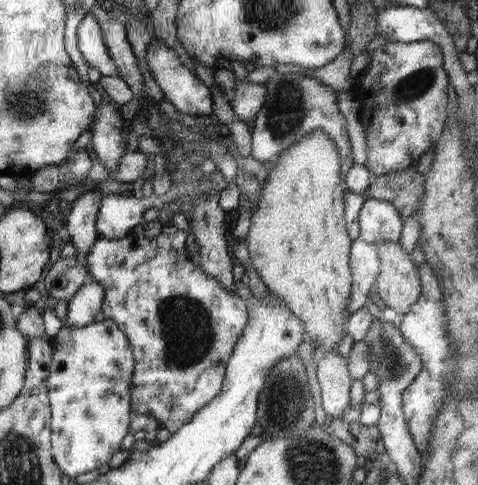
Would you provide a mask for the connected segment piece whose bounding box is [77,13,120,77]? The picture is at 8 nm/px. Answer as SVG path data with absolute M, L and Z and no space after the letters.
M87 13L78 25L77 38L78 50L82 53L84 60L93 66L104 76L119 76L120 68L112 59L108 47L102 42L102 32L94 15Z

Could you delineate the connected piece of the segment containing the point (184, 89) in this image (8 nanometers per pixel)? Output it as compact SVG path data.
M158 39L147 44L146 66L150 76L156 80L160 90L164 93L163 99L171 102L181 113L194 117L210 115L214 112L215 101L212 100L211 89L203 81L198 80L180 60L172 48L166 46L163 40Z

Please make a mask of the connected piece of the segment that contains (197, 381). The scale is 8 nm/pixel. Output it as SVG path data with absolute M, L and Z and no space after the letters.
M165 223L161 234L153 240L137 238L133 233L122 239L98 237L85 257L93 281L105 290L101 312L128 332L127 339L136 348L136 412L151 414L159 427L171 433L188 424L220 394L232 351L250 321L247 302L188 259L187 236L188 232Z

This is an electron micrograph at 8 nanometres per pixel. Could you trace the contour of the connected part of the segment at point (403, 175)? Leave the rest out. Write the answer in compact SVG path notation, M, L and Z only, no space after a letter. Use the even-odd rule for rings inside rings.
M405 169L392 177L380 175L370 187L368 198L392 203L392 206L406 218L414 215L422 195L424 195L423 174L416 169Z

